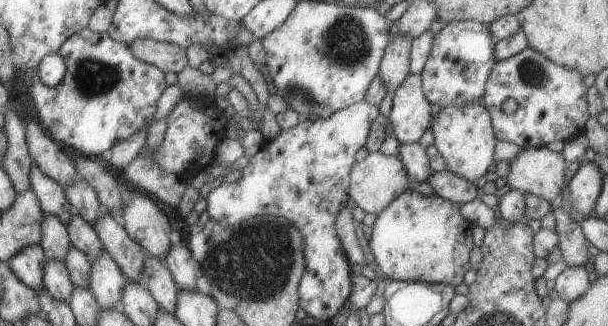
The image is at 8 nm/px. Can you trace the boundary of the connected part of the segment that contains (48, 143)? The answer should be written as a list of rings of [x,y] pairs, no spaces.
[[[27,121],[24,123],[24,129],[28,153],[39,171],[62,188],[71,185],[77,171],[72,159],[59,149],[60,144],[46,133],[40,123]]]

